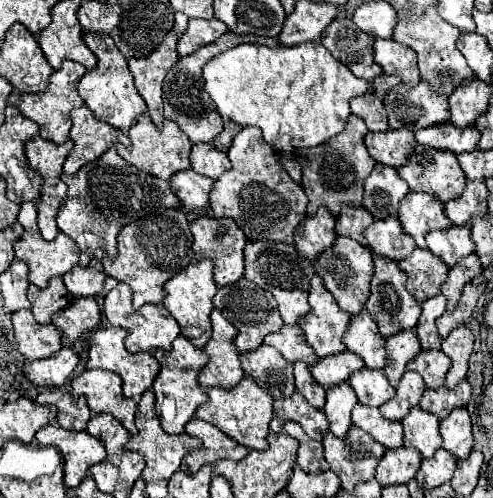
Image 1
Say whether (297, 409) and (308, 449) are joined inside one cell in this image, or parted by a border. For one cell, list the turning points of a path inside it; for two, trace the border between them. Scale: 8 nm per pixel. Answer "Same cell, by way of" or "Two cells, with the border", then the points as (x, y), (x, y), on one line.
Two cells, with the border (284, 433), (285, 423), (287, 421), (294, 421), (301, 425), (302, 430), (305, 430), (305, 433), (309, 435), (311, 439), (321, 442)

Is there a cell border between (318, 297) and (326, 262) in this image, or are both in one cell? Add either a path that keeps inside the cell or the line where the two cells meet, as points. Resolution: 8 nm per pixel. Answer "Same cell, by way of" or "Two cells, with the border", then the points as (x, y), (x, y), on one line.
Two cells, with the border (316, 274), (321, 277), (322, 284), (337, 300), (339, 307), (343, 311), (350, 313), (350, 315)

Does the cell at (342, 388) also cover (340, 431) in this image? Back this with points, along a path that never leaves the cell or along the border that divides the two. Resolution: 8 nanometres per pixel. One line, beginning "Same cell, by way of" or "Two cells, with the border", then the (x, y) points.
Same cell, by way of (339, 409)

